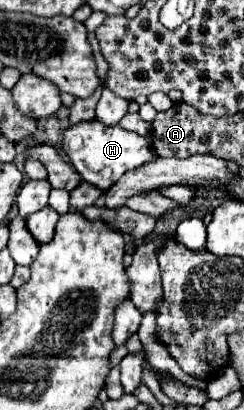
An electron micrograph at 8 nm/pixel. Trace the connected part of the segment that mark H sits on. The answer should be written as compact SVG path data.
M99 120L79 122L63 130L63 150L69 156L71 164L79 172L79 176L99 190L103 190L103 176L111 180L119 180L127 170L141 166L155 158L155 150L151 152L151 138L139 136L135 132L127 132L121 126L105 126Z

